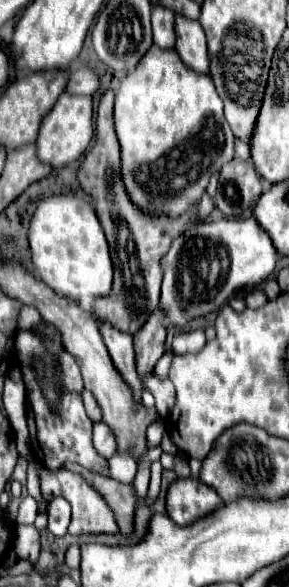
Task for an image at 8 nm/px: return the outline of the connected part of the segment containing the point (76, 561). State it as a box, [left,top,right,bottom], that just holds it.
[66,544,80,570]

